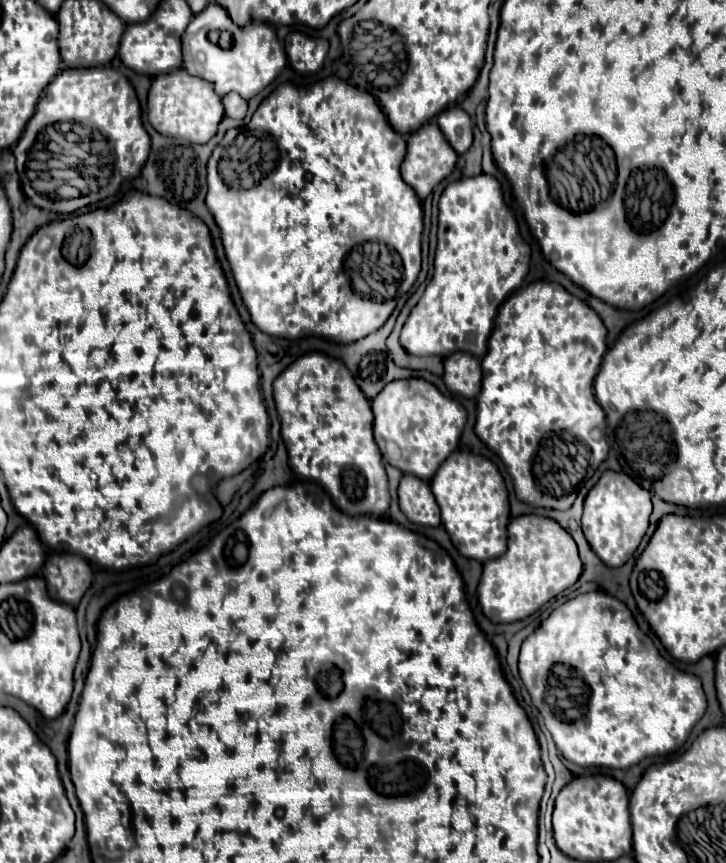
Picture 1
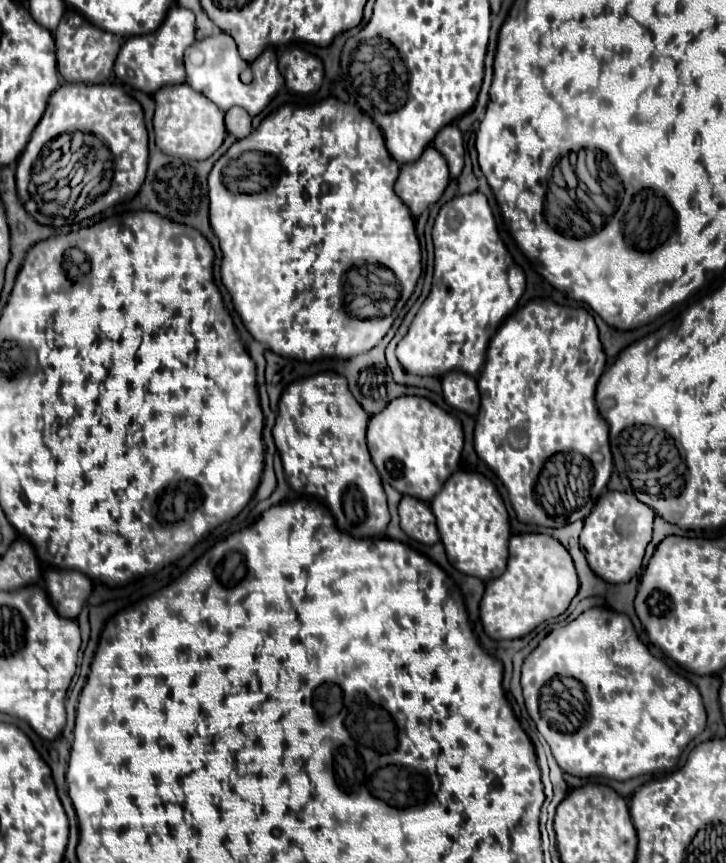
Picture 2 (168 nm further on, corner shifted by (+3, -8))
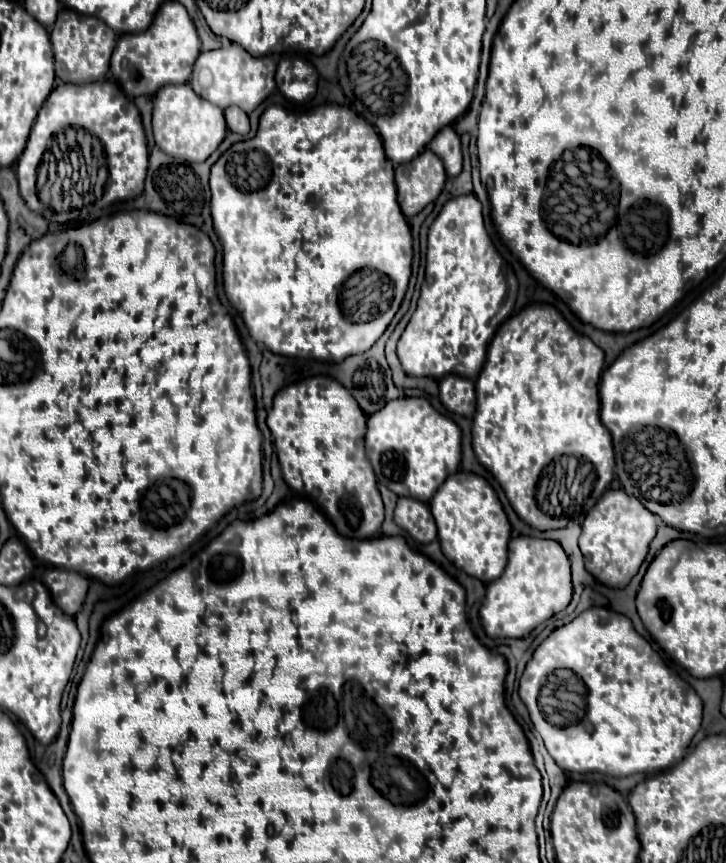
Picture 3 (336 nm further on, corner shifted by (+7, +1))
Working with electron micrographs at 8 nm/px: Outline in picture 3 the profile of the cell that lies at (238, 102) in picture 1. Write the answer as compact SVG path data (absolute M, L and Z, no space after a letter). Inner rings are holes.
M229 106L225 110L225 120L227 120L227 126L231 132L237 132L237 134L249 134L249 118L243 110L239 110L239 106Z

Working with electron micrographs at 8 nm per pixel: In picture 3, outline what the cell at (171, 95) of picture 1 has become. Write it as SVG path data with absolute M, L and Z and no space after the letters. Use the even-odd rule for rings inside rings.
M177 84L177 86L163 86L163 90L159 90L153 96L153 136L155 136L155 144L169 156L173 158L183 158L185 162L205 162L223 142L227 134L227 126L225 126L225 116L223 110L203 98L199 98L189 84Z

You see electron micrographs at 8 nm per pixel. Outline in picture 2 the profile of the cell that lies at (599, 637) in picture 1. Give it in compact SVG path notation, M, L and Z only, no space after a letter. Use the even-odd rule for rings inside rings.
M591 607L591 609L583 611L571 623L567 623L563 627L555 627L547 637L543 637L541 643L523 661L521 687L523 687L523 697L525 697L527 713L535 721L537 731L549 743L555 761L559 763L559 767L565 773L571 773L571 775L577 775L577 777L601 775L601 777L615 779L615 781L627 781L631 777L645 775L647 771L671 771L677 765L677 759L683 753L683 749L687 747L687 743L705 729L705 721L707 721L705 707L703 707L703 701L701 701L701 695L699 695L697 687L693 683L689 683L687 679L679 677L675 671L671 671L661 659L651 655L647 645L643 645L639 641L637 633L633 629L633 623L631 623L631 619L625 613L617 613L617 611L607 609L607 607Z

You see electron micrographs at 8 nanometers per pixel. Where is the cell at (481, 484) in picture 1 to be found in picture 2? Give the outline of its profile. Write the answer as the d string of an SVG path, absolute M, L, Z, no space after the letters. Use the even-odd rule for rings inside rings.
M455 471L429 505L437 517L437 529L445 545L447 559L457 571L483 581L495 579L505 571L507 543L511 535L509 515L495 485L485 475Z

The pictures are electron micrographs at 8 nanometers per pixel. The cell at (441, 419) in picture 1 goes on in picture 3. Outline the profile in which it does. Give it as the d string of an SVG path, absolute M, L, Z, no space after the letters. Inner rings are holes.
M397 398L367 420L365 448L379 484L387 486L397 496L427 504L435 490L459 470L461 430L425 398Z

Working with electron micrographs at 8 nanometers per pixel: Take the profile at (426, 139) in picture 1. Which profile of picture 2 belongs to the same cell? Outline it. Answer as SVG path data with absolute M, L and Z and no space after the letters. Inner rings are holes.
M429 145L415 163L405 163L401 167L401 175L395 183L395 193L409 207L413 217L419 217L429 205L439 201L447 189L447 183L447 161L433 145Z

